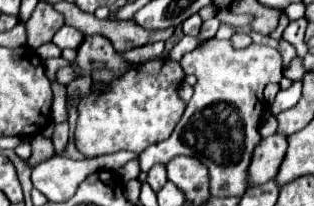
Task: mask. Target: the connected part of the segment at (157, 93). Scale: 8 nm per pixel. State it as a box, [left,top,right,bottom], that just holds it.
[75,59,185,157]

